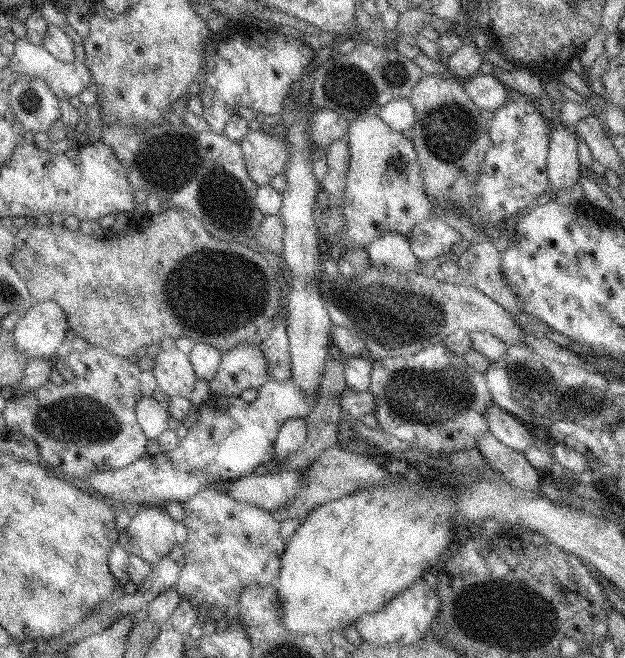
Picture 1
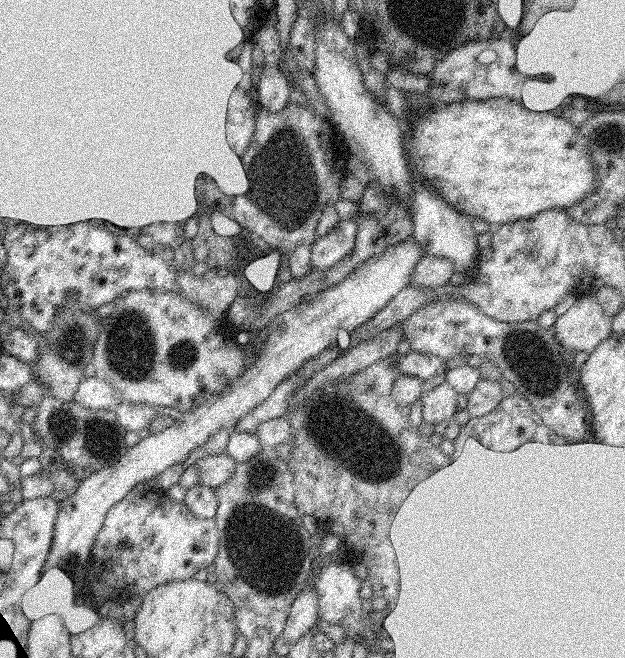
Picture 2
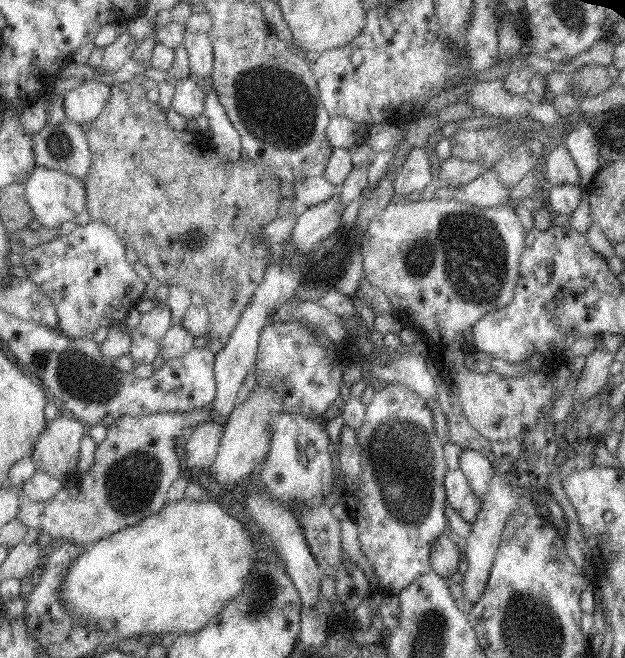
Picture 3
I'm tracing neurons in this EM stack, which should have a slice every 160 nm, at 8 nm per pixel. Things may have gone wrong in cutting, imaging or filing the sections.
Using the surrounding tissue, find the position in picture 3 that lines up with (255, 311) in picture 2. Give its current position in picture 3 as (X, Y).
(371, 325)

